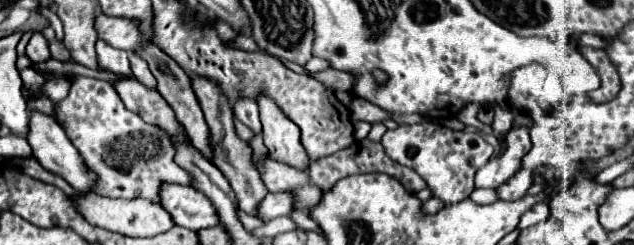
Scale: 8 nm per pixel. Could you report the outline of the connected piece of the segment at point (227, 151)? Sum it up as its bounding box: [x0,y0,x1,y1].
[189,74,267,216]

